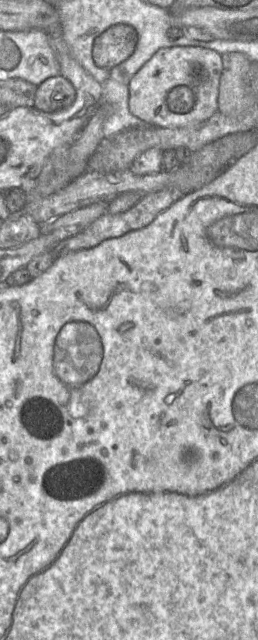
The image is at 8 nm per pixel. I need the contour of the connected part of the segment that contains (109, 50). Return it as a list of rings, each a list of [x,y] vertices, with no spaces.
[[[116,24],[101,33],[93,43],[92,58],[96,66],[110,70],[134,52],[138,33],[128,24]]]

